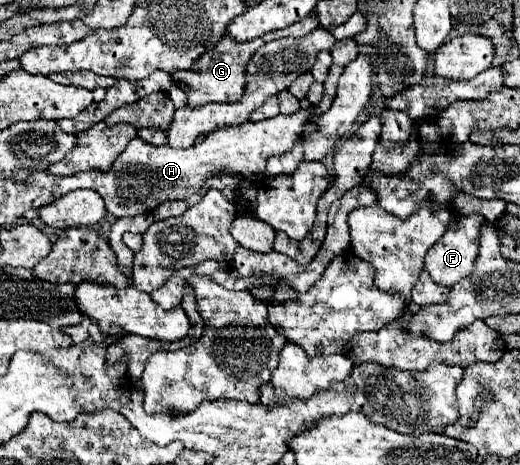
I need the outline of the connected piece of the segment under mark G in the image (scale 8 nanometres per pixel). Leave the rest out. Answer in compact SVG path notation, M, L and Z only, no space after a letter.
M307 16L287 28L281 28L281 30L275 30L271 34L265 34L261 38L255 38L255 40L249 40L249 42L237 42L235 38L231 36L223 36L211 50L207 50L203 54L203 58L197 60L197 70L177 70L173 72L173 82L179 82L179 84L193 84L191 86L185 86L183 90L187 92L187 98L189 98L189 104L191 108L201 108L205 104L211 104L211 102L235 102L239 100L241 92L243 92L243 82L245 82L245 66L251 58L251 54L263 46L265 42L271 42L271 40L277 40L277 38L285 38L285 36L293 36L293 38L299 38L301 34L307 34L311 30L315 30L319 26L319 20L313 18L313 16Z

